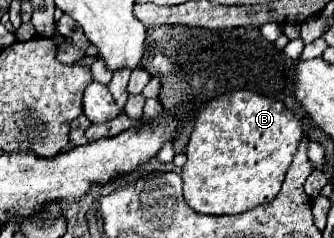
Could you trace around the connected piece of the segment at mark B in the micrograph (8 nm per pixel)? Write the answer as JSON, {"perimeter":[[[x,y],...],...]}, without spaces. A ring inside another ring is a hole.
{"perimeter":[[[232,91],[208,101],[196,115],[194,131],[186,149],[188,161],[182,167],[186,203],[202,215],[236,215],[272,201],[282,187],[302,135],[302,123],[284,107],[282,101],[252,91]]]}

